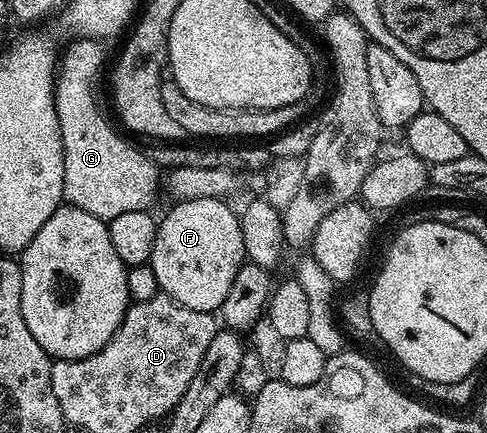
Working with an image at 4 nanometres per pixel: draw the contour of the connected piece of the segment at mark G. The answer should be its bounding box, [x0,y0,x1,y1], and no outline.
[56,38,162,220]

